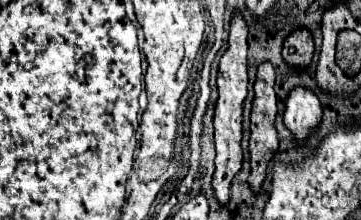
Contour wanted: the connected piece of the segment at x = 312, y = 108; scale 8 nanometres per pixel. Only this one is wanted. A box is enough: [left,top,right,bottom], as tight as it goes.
[283,86,321,142]

